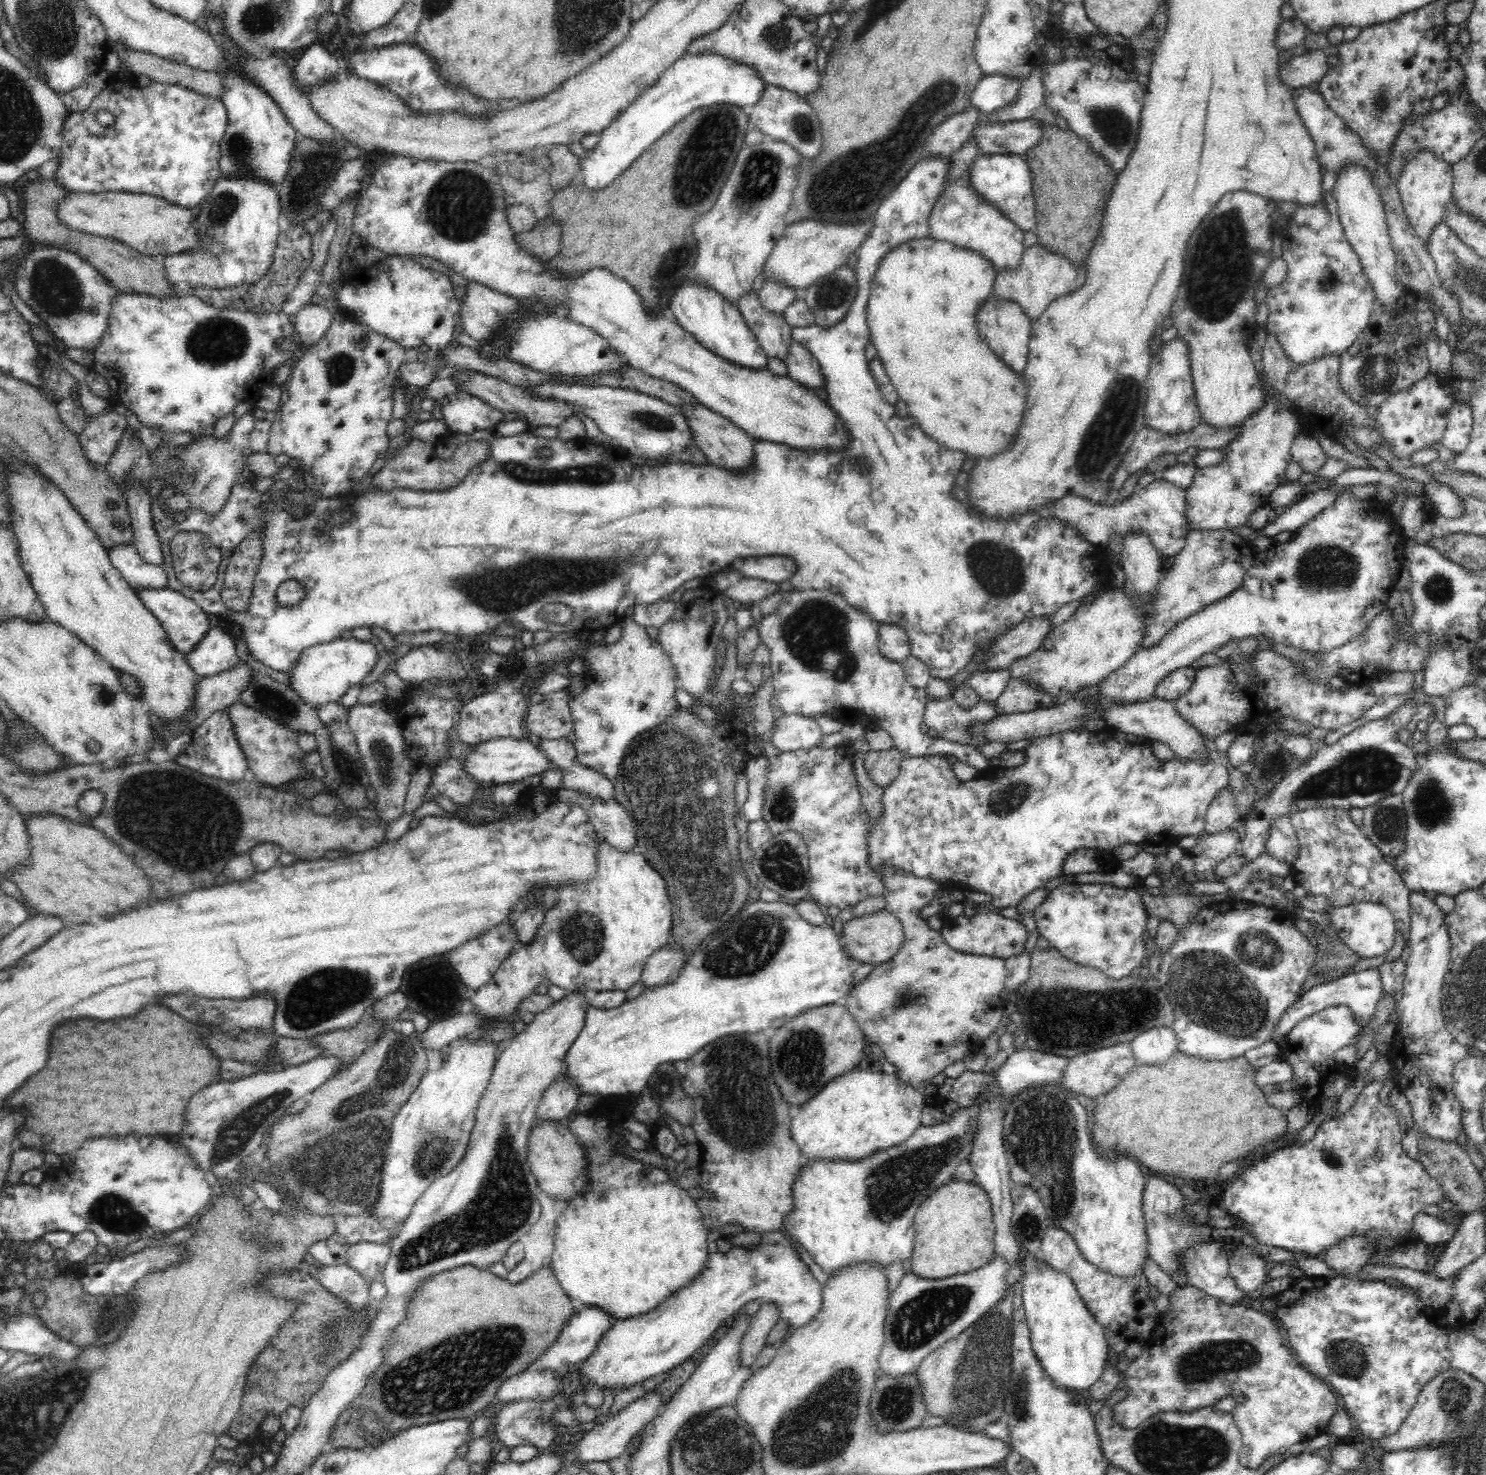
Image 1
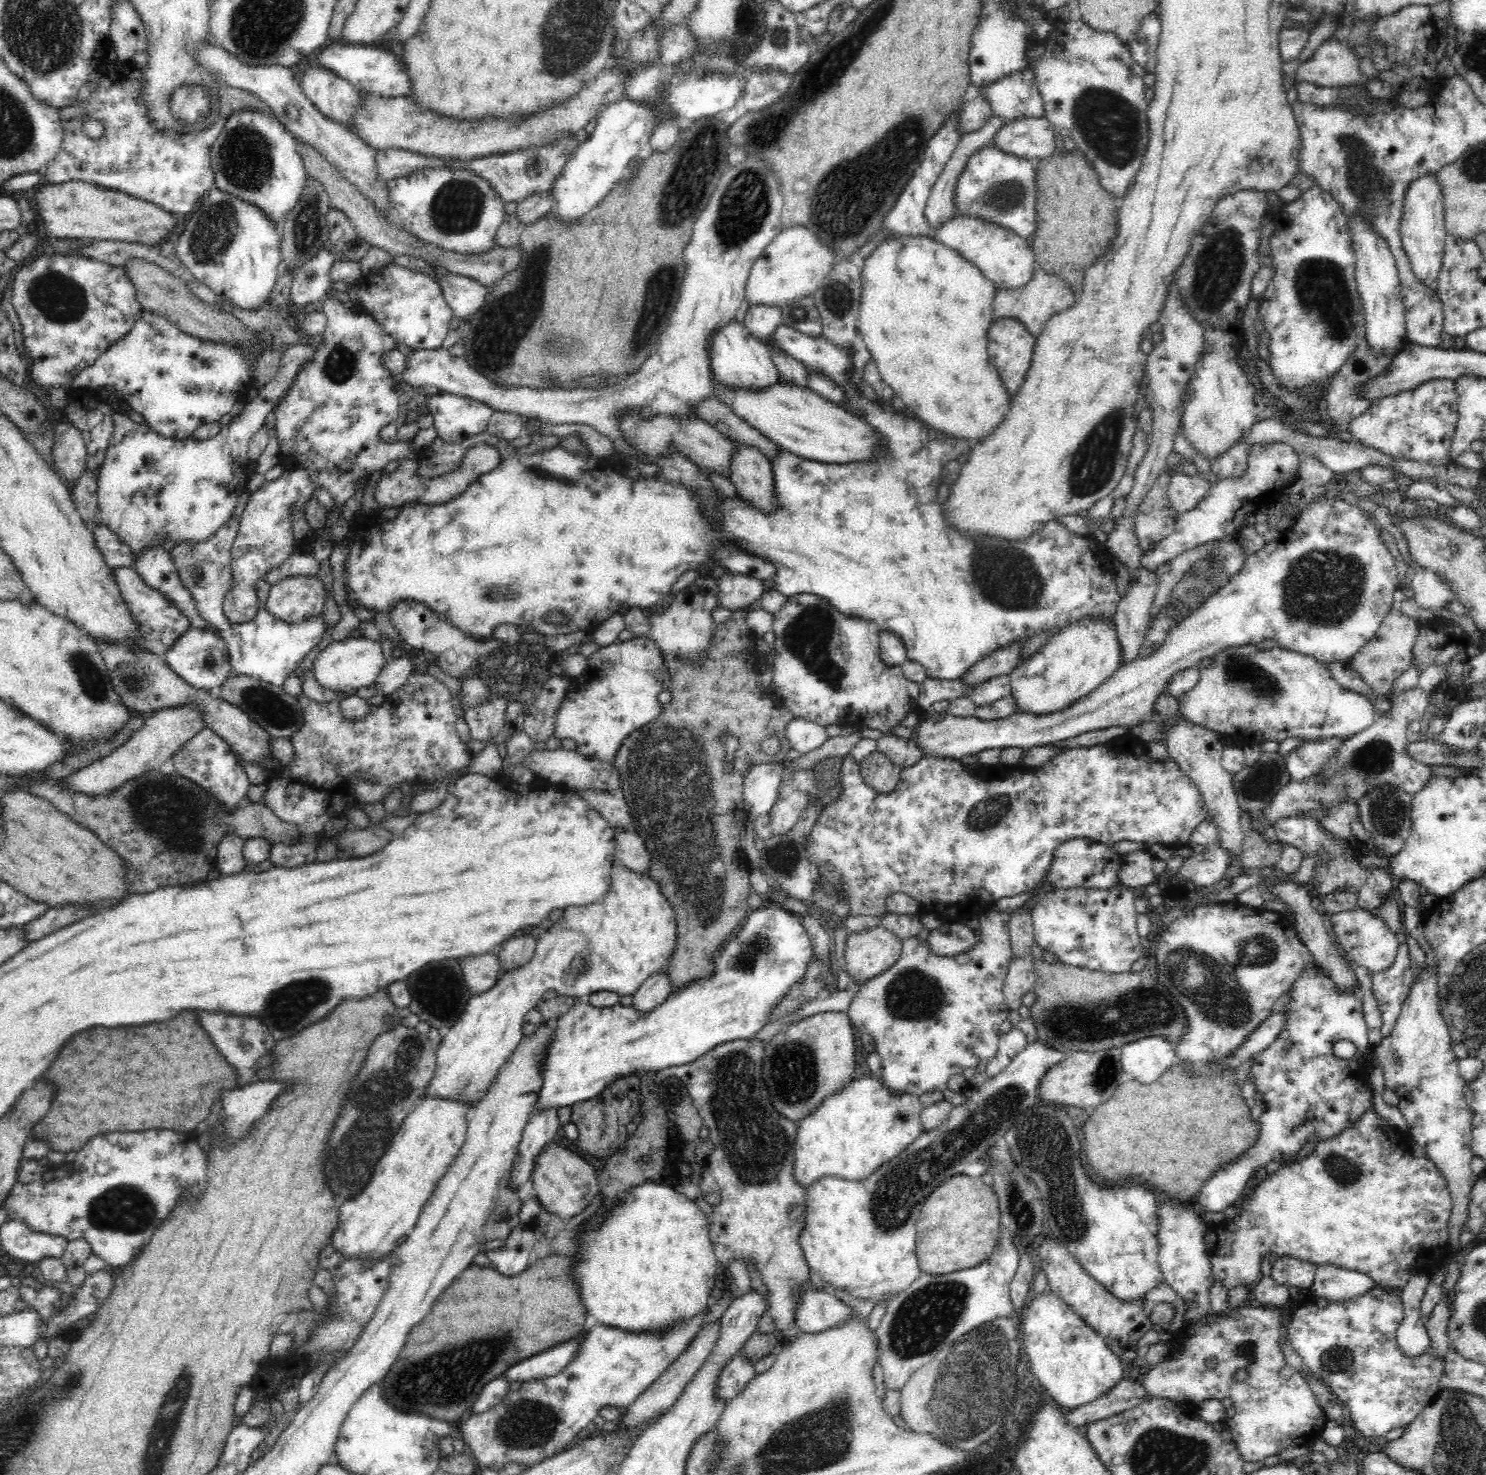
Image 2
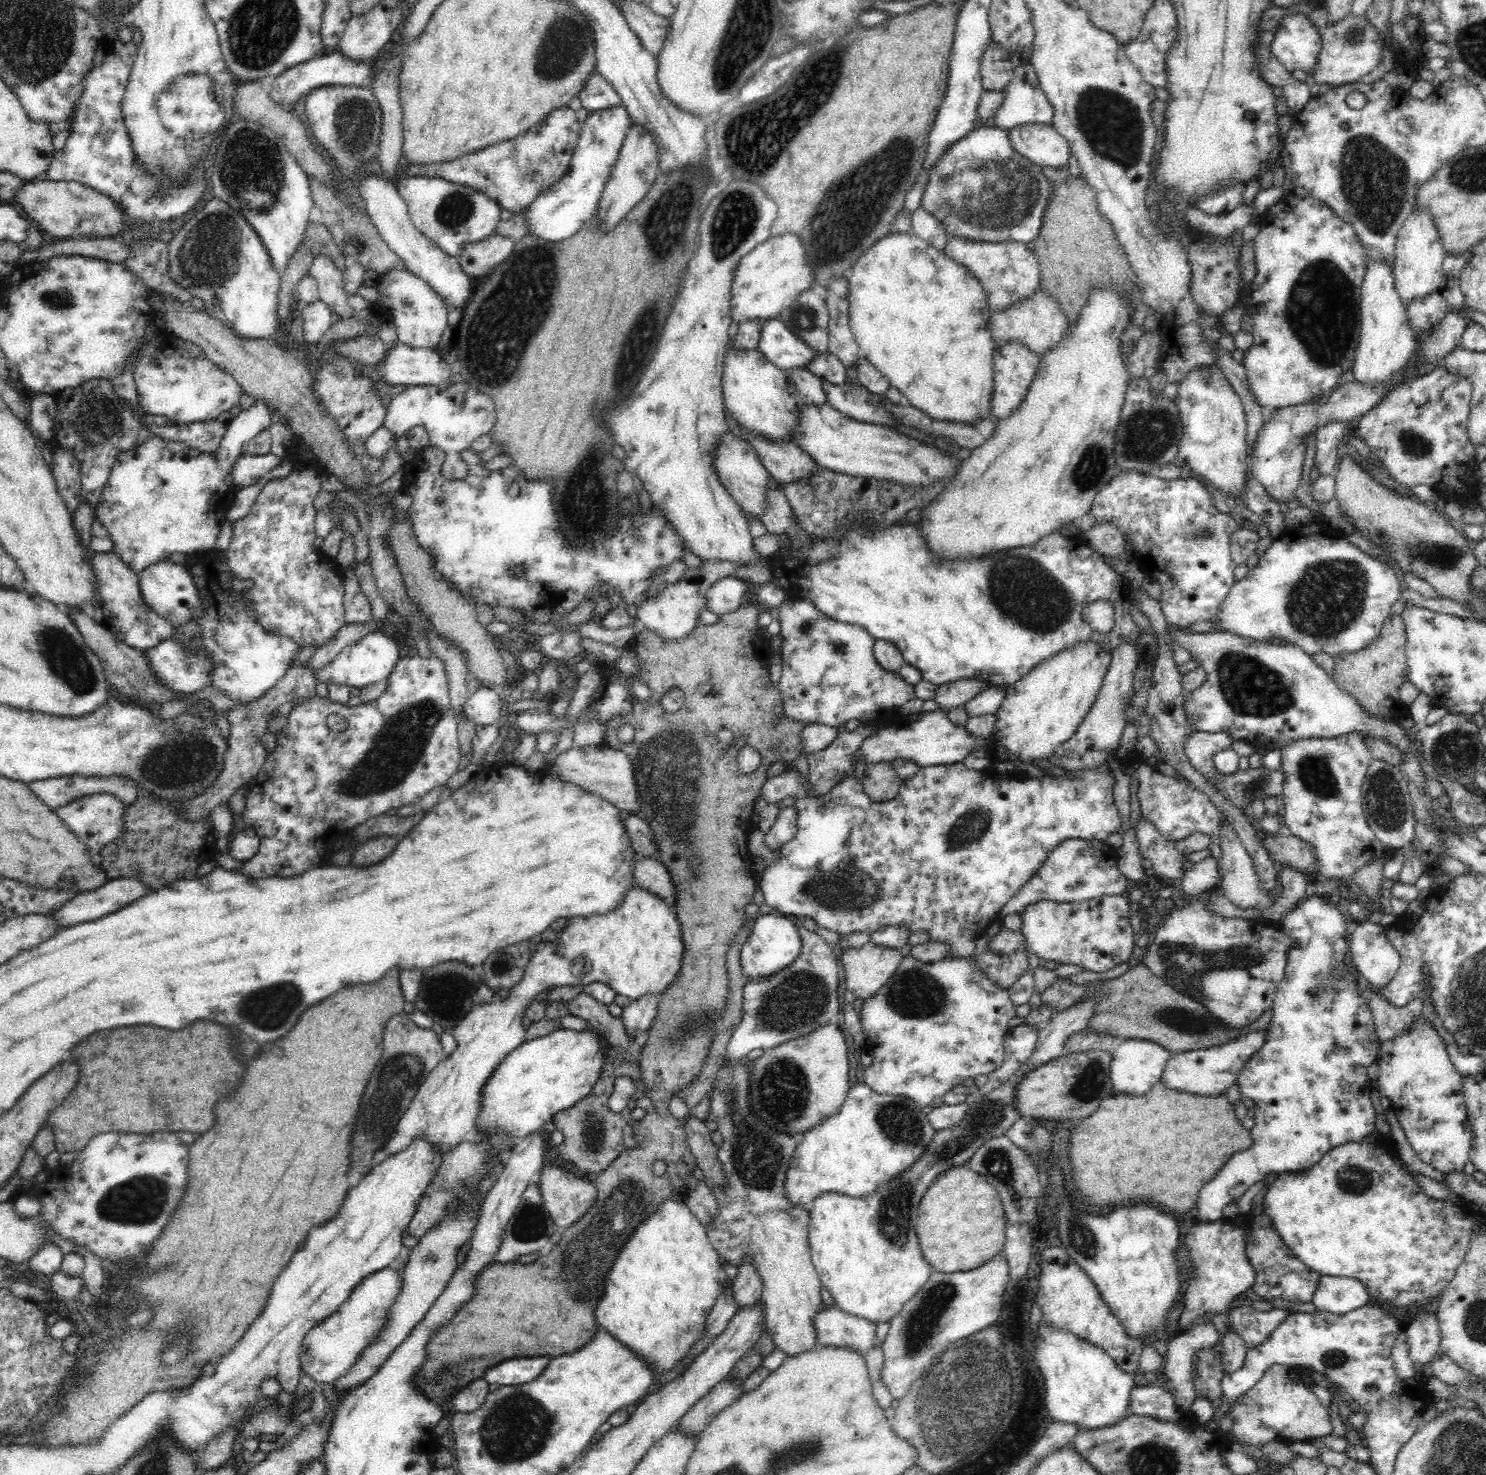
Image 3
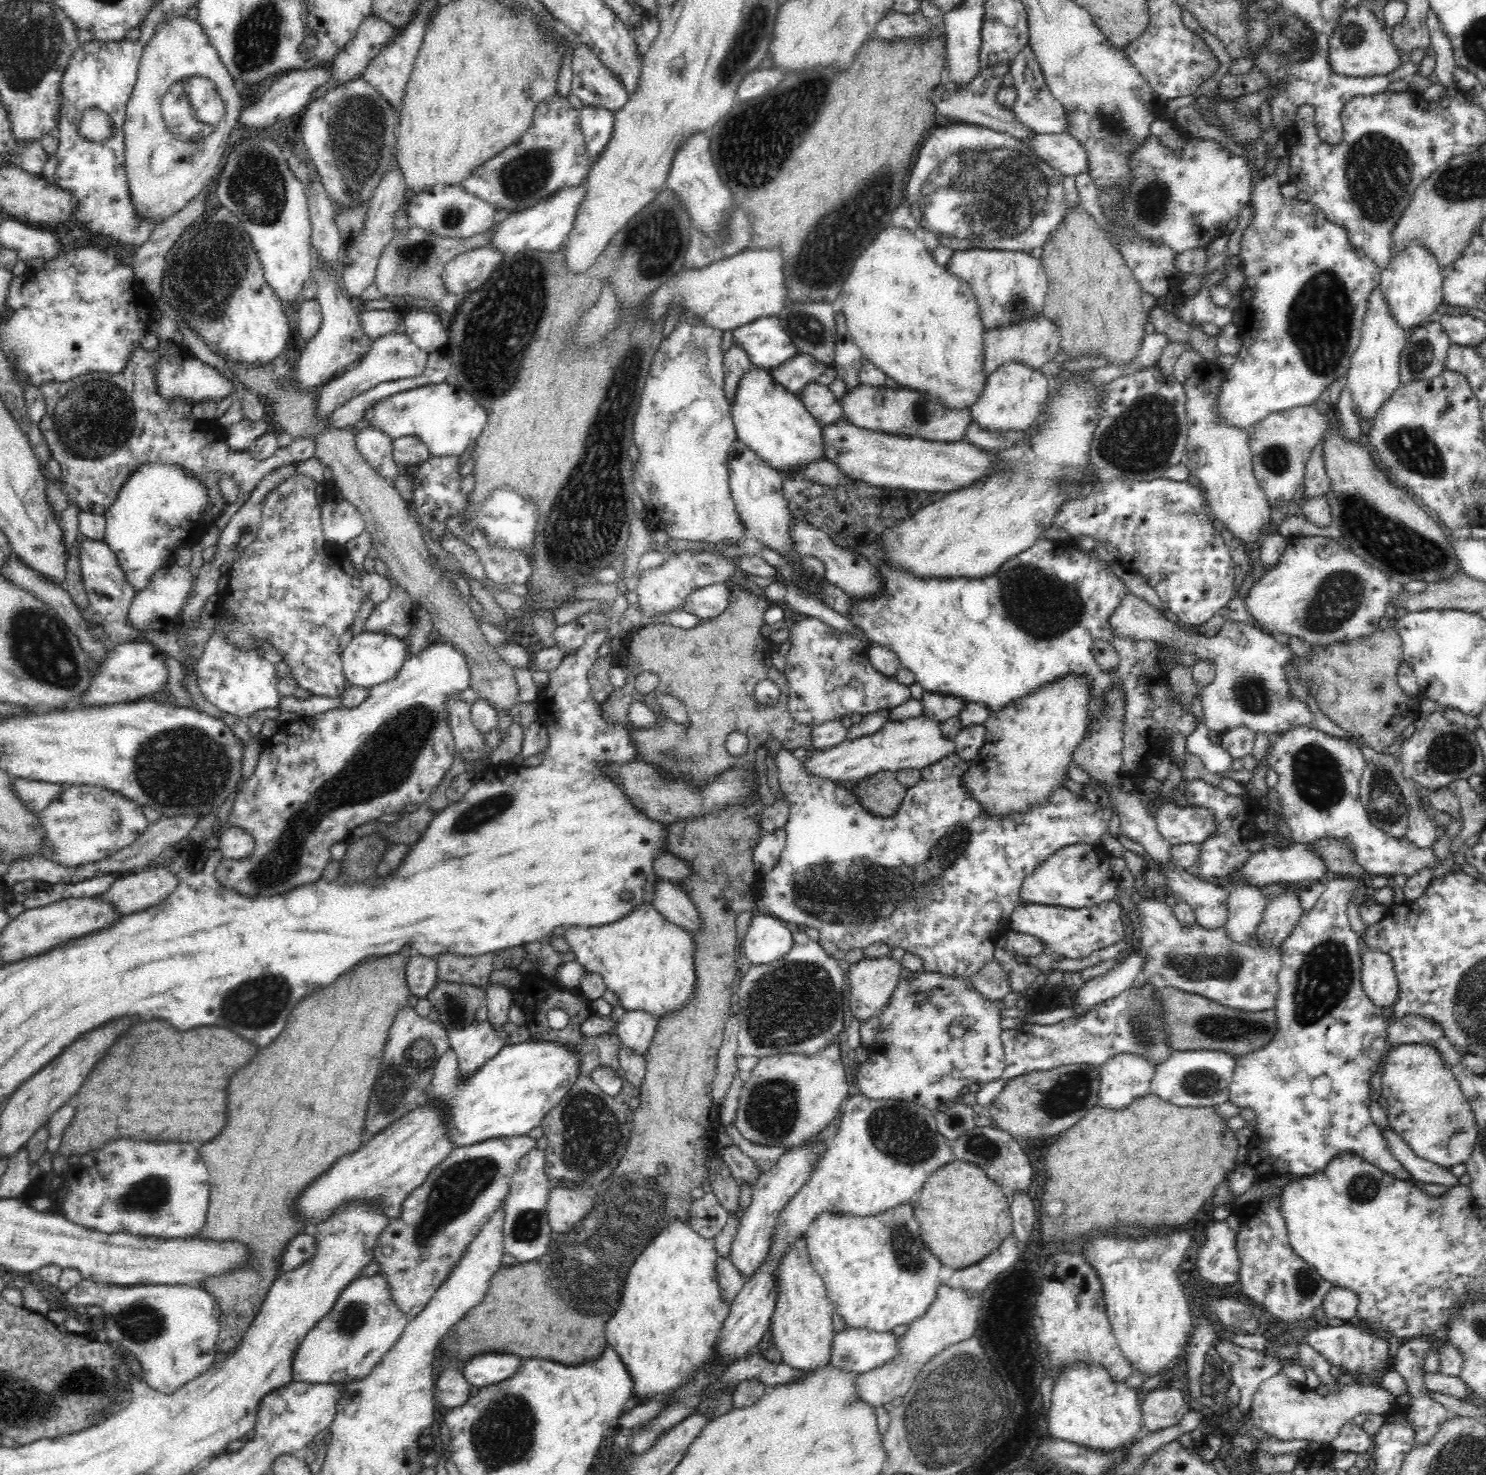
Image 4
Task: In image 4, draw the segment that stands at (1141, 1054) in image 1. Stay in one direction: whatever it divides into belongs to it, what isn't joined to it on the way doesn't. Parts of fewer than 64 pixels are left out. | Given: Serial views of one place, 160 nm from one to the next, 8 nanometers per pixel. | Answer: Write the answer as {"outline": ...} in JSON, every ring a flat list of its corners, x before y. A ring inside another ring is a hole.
{"outline":[[1122,1053,1109,1058,1098,1067,1098,1105,1110,1111,1121,1111,1136,1099,1149,1094,1149,1084,1154,1076,1154,1065,1134,1054]]}

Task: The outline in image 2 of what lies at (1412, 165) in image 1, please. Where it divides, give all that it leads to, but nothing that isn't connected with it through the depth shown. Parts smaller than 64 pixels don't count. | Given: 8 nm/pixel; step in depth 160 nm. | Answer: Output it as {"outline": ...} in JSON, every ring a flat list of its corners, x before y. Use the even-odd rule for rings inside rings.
{"outline":[[1428,175,1414,181,1405,192,1405,204,1401,218,1401,245,1409,258,1412,273,1427,289,1436,291,1445,253,1444,213,1442,189,1438,187,1436,175]]}

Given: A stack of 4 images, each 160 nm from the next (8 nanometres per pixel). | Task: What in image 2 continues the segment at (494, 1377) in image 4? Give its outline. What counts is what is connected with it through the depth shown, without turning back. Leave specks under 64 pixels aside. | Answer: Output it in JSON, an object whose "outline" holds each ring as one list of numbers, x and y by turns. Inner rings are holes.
{"outline":[[584,1335,580,1339,572,1339,556,1345,556,1348,552,1348,552,1350,530,1356,530,1358,522,1360,520,1364,514,1364,512,1368,508,1368,504,1372,503,1378,510,1383,538,1383,550,1376,555,1376,572,1360,572,1354,574,1354,574,1350,578,1350,582,1338]]}

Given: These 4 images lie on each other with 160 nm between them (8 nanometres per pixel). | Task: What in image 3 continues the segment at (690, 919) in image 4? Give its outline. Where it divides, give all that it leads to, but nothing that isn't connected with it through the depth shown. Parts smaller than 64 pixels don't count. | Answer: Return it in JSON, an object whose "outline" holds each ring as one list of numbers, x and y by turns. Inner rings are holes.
{"outline":[[636,856,633,875,638,887,660,898,674,913,677,912,678,890,668,869,659,860]]}

